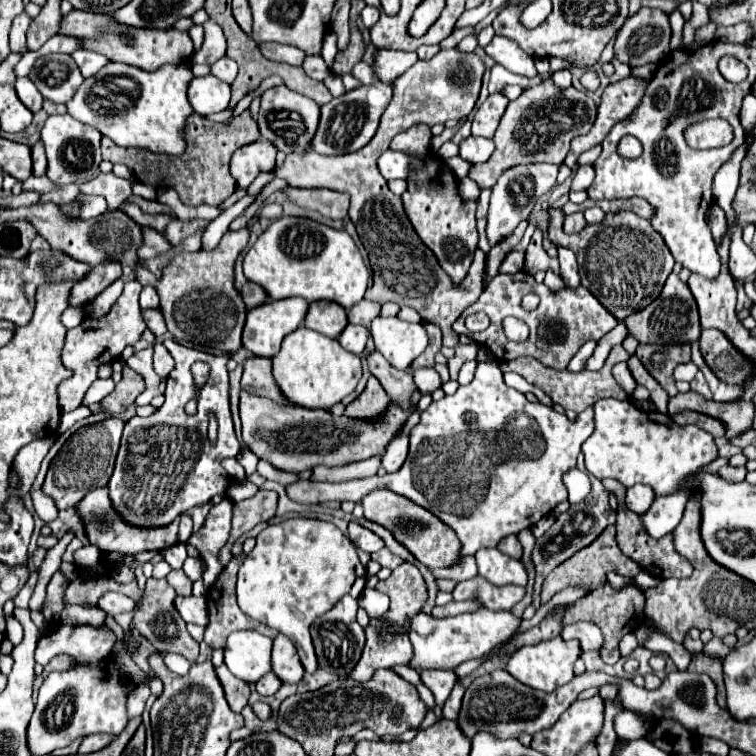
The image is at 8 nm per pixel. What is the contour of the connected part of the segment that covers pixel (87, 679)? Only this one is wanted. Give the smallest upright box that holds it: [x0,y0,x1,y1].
[27,657,127,755]

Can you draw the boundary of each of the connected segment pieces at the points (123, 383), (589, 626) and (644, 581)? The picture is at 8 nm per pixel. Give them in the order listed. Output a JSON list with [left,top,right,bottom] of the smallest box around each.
[[101,365,145,413],[561,621,603,651],[635,571,659,589]]

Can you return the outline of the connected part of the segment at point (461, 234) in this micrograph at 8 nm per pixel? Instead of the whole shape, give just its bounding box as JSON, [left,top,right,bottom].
[391,123,477,283]

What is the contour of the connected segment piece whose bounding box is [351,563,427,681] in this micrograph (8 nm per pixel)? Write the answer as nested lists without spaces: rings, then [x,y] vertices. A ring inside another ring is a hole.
[[[401,563],[397,569],[393,569],[389,579],[377,583],[377,589],[391,599],[391,607],[383,617],[371,619],[369,625],[365,627],[367,643],[365,643],[365,649],[363,649],[359,663],[355,665],[355,669],[351,673],[353,679],[357,679],[357,681],[371,679],[373,671],[377,671],[381,667],[389,669],[395,665],[409,663],[409,659],[413,655],[413,647],[409,641],[409,621],[411,621],[411,617],[415,617],[423,609],[423,605],[427,601],[427,587],[425,587],[423,575],[413,563]]]

